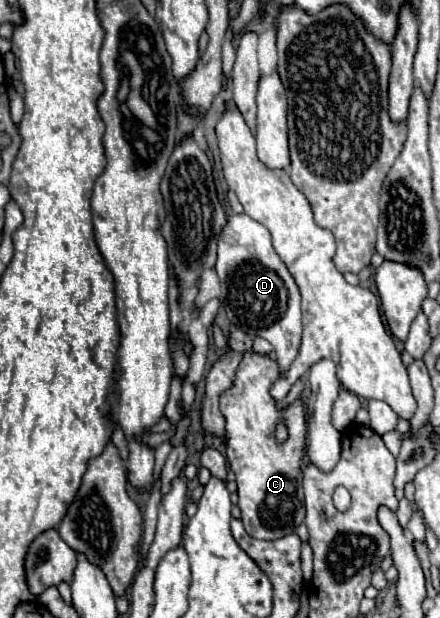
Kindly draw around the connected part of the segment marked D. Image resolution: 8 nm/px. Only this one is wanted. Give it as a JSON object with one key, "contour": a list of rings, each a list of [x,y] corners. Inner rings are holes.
{"contour":[[[230,214],[218,236],[216,272],[222,284],[220,300],[228,320],[242,332],[266,338],[276,350],[280,372],[286,372],[300,348],[300,292],[286,264],[274,252],[268,230],[248,214]]]}

